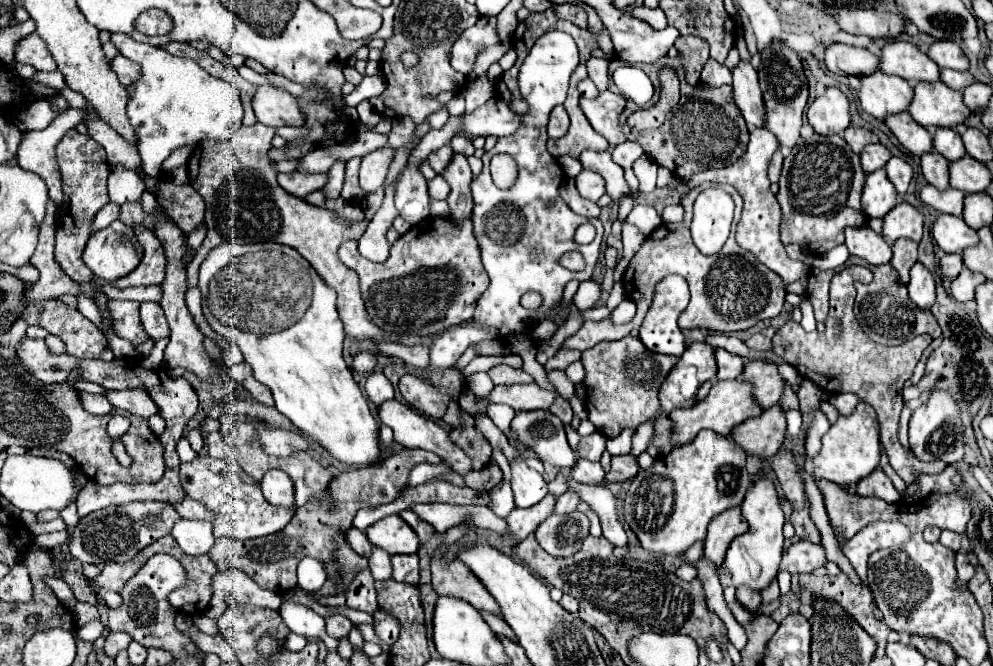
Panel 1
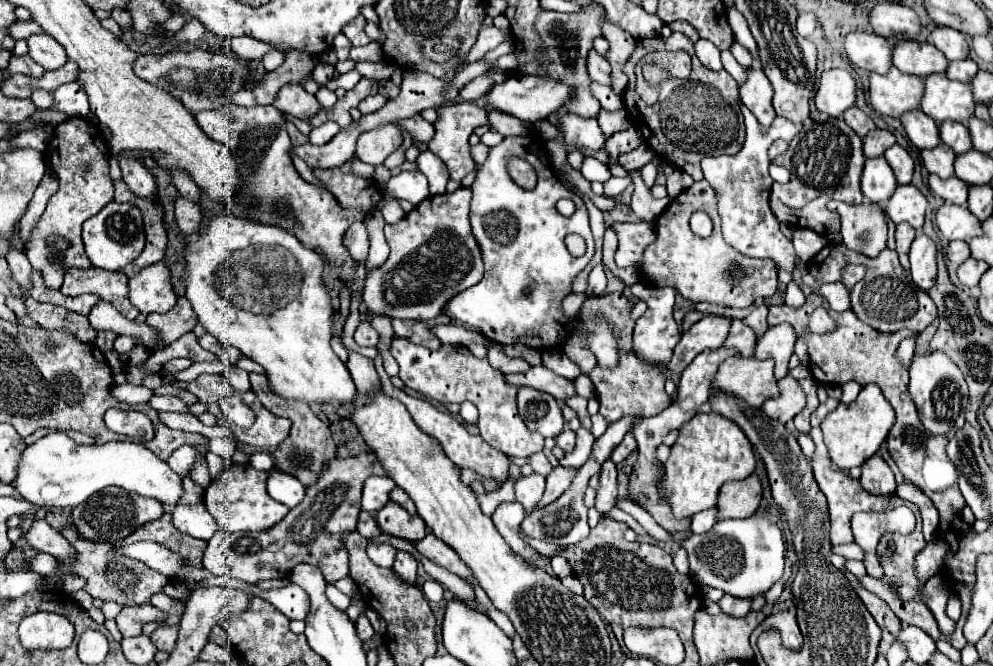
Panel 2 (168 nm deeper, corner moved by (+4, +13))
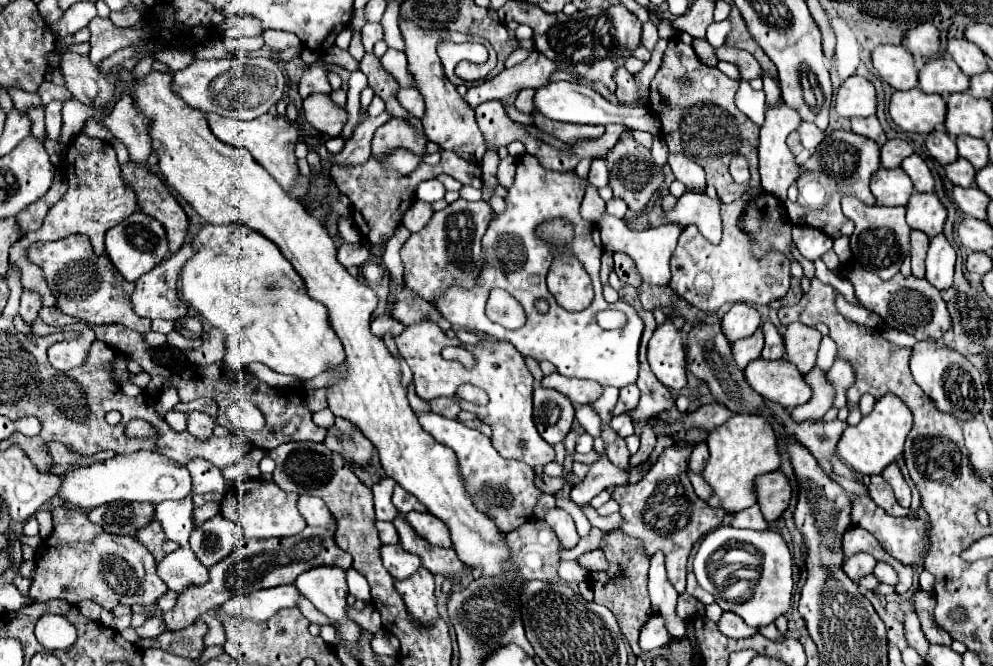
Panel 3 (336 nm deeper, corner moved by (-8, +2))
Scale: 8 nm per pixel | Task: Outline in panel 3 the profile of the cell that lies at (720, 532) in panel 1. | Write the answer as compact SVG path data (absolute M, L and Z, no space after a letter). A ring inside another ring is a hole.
M780 470L758 476L754 480L754 492L766 522L774 522L788 508L790 486L786 476Z

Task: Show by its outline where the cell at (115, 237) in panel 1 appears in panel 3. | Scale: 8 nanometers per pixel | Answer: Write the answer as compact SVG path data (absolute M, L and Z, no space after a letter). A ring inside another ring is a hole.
M142 212L130 214L128 218L124 218L120 224L116 224L106 232L106 256L128 282L136 282L142 274L150 272L156 264L162 262L162 258L166 258L166 254L168 240L162 224Z

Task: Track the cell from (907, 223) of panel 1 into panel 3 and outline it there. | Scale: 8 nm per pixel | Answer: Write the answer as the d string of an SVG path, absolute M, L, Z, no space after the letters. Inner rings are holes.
M914 192L906 206L906 222L914 230L922 230L930 238L942 232L946 220L946 208L936 198L936 194Z

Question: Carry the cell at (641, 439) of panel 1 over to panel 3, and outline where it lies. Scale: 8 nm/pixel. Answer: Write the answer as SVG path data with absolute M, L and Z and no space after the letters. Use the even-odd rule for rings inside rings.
M734 304L722 318L722 332L730 342L752 336L760 326L760 314L748 304Z

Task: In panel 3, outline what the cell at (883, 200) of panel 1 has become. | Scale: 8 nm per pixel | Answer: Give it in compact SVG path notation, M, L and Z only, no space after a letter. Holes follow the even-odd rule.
M880 168L870 182L870 190L876 198L876 204L884 204L884 206L906 206L912 190L912 182L908 178L908 174L904 174L904 170L900 168Z

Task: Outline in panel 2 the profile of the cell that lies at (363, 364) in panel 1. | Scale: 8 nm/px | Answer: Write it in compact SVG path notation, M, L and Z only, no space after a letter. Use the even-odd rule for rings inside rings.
M364 319L364 321L360 321L360 325L356 327L354 339L356 339L356 343L362 345L362 347L376 347L380 335L378 335L376 329L370 325L370 321Z

